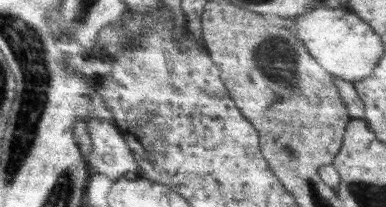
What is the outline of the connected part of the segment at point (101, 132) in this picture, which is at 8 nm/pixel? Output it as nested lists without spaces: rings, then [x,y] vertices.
[[[90,119],[87,130],[92,138],[92,151],[84,154],[83,159],[91,172],[104,174],[112,182],[128,172],[139,175],[138,162],[124,136],[113,123]]]

